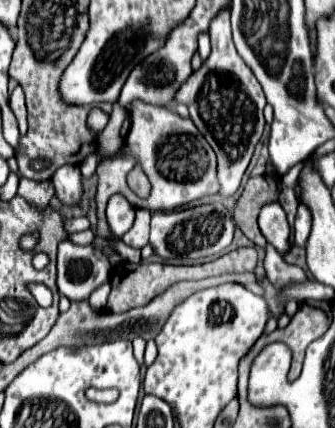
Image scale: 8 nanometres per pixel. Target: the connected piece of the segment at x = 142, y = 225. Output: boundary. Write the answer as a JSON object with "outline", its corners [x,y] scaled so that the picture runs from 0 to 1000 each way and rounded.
{"outline":[[[415,488],[403,507],[403,526],[391,530],[385,544],[367,549],[367,568],[409,582],[433,577],[445,568],[445,512],[451,512],[451,498],[433,488]]]}

